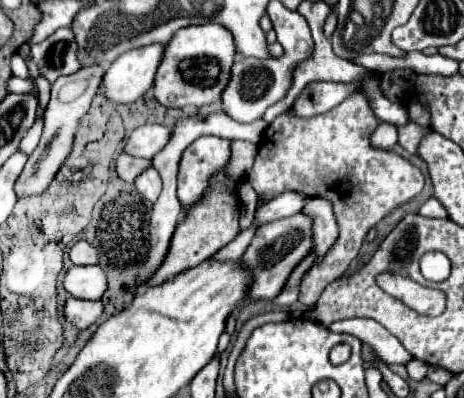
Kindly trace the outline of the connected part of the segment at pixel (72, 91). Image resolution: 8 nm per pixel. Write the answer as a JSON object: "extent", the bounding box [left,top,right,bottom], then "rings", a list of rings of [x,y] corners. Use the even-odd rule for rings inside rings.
{"extent":[16,65,104,197],"rings":[[[88,65],[84,69],[84,73],[74,73],[74,75],[56,79],[56,83],[52,85],[50,103],[48,103],[46,113],[44,113],[42,141],[36,147],[36,151],[28,157],[28,163],[26,163],[22,175],[16,181],[16,195],[18,197],[38,195],[46,189],[46,185],[50,185],[50,181],[54,179],[54,173],[58,173],[66,153],[70,153],[70,141],[76,133],[78,121],[88,111],[88,107],[92,103],[92,97],[98,93],[100,83],[102,83],[102,75],[104,75],[104,71],[102,71],[100,65]]]}

